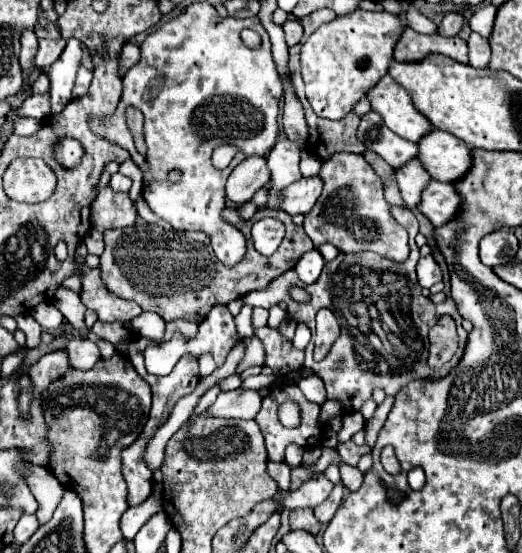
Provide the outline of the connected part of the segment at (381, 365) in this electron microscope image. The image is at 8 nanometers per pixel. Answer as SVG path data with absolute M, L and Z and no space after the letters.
M394 207L392 209L394 219L400 221L402 227L406 227L408 231L408 243L410 253L408 259L404 263L394 263L388 261L372 251L362 251L362 253L340 253L334 261L326 263L322 277L318 277L316 283L312 285L304 285L308 291L312 291L312 303L302 305L296 303L294 299L290 299L286 303L288 313L296 319L296 323L306 323L312 325L314 323L314 315L318 309L328 307L336 313L336 319L342 327L340 337L334 341L330 353L326 355L326 359L322 361L314 361L312 355L306 355L306 363L304 367L314 369L314 373L326 383L326 393L328 399L336 399L340 403L344 403L346 409L354 409L358 411L362 407L362 403L372 395L374 389L382 389L386 395L396 395L400 389L404 389L410 381L414 379L439 379L446 376L459 363L458 356L453 358L440 368L440 371L430 371L428 369L428 353L430 353L430 341L428 341L428 333L426 333L426 297L422 297L420 293L414 295L414 301L410 303L410 285L418 285L416 279L416 263L420 259L420 251L416 247L415 237L418 233L418 221L414 217L414 213L406 207Z

